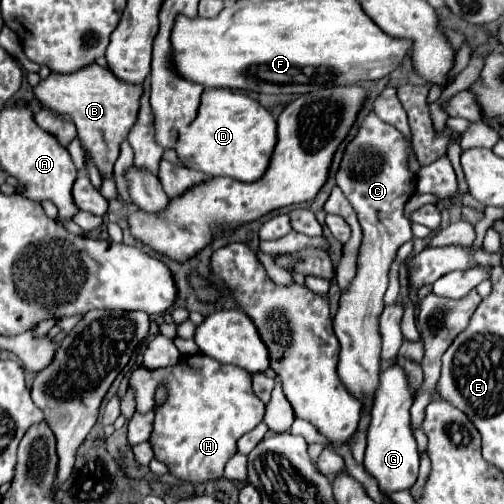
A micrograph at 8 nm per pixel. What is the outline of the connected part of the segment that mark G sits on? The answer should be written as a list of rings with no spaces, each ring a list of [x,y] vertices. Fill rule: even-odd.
[[[390,366],[380,374],[380,384],[374,392],[372,420],[366,436],[366,452],[364,452],[364,470],[378,482],[382,494],[390,496],[400,490],[408,490],[418,476],[418,446],[410,430],[410,404],[412,394],[408,390],[408,382],[404,370],[400,366]]]

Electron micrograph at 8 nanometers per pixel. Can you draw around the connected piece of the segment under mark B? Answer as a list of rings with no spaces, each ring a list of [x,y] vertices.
[[[90,64],[90,68],[82,68],[70,76],[50,74],[34,88],[34,94],[46,108],[54,112],[70,112],[78,138],[88,150],[88,158],[98,166],[102,176],[112,176],[112,166],[120,154],[120,144],[126,140],[138,118],[144,88],[138,84],[126,84],[108,68]]]

